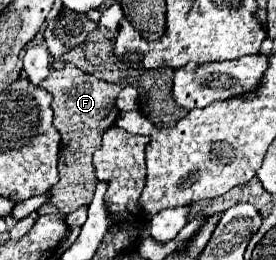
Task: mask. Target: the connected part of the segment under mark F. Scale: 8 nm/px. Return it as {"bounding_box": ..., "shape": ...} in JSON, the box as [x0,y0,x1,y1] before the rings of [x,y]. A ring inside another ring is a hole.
{"bounding_box":[43,65,121,213],"shape":[[[65,65],[59,71],[51,71],[43,81],[43,89],[53,95],[53,113],[55,113],[55,127],[61,133],[61,161],[59,161],[59,183],[51,189],[51,201],[63,213],[73,213],[83,205],[89,205],[95,193],[95,169],[91,163],[93,153],[101,145],[101,135],[115,125],[119,117],[119,109],[115,99],[121,91],[121,85],[101,81],[85,71]]]}

